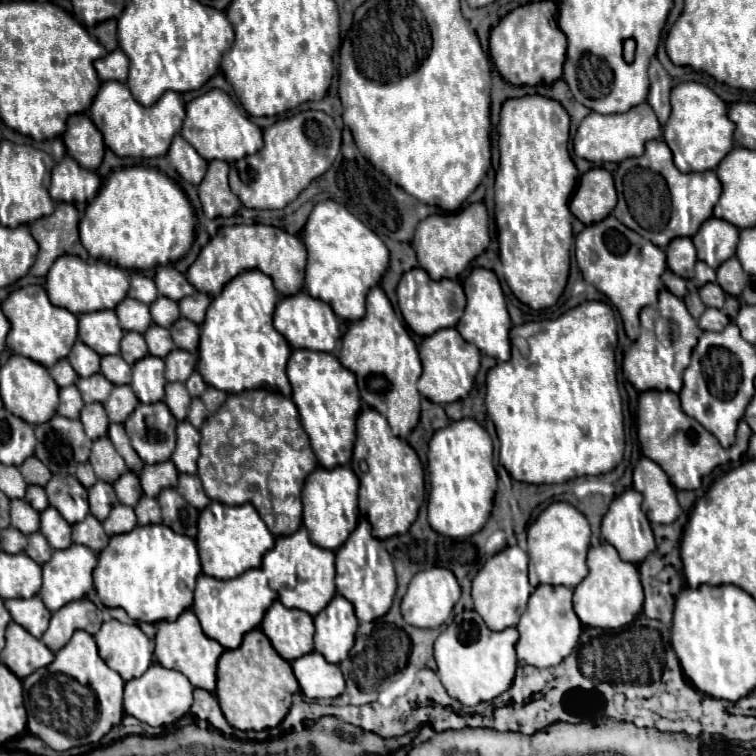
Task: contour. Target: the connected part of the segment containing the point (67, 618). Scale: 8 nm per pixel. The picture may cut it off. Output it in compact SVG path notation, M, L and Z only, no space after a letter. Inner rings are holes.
M87 598L65 604L61 610L53 612L51 624L43 634L41 642L49 646L49 650L61 650L73 636L75 630L85 630L89 634L97 634L103 624L103 612Z

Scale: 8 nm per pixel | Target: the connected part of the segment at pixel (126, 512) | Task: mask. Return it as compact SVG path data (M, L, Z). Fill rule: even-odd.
M115 504L109 518L103 522L103 526L109 536L127 534L129 530L133 530L137 526L137 518L135 518L133 508L129 508L125 504Z

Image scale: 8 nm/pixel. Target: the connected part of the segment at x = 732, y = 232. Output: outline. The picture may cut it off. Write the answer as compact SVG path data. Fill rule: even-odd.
M709 218L701 224L701 230L693 236L697 248L697 258L713 268L717 268L727 258L735 256L739 240L739 230L719 218Z

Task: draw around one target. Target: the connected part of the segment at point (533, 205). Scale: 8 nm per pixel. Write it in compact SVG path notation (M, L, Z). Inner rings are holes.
M537 94L513 98L503 104L497 130L501 164L495 176L495 221L499 230L499 254L505 282L529 308L549 308L557 304L565 290L570 271L570 252L574 244L569 200L577 186L579 172L569 154L569 114L559 102Z

